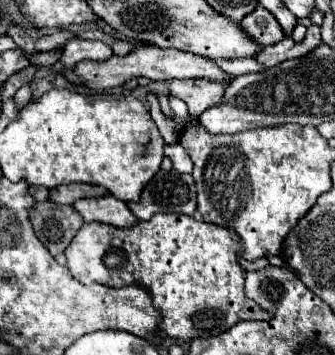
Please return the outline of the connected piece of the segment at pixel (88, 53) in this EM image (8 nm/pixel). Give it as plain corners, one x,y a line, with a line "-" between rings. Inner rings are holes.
72,37
64,43
60,61
64,69
74,69
82,61
106,61
112,57
112,49
102,41
84,41
78,37

